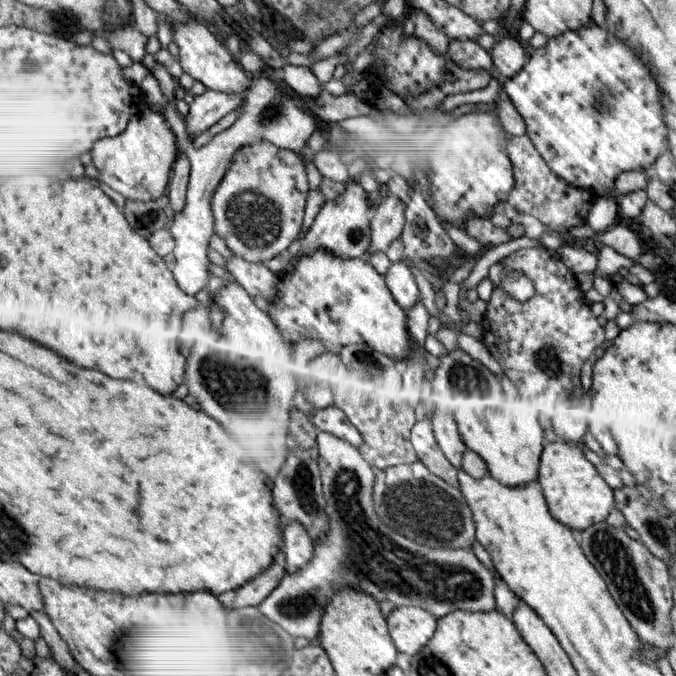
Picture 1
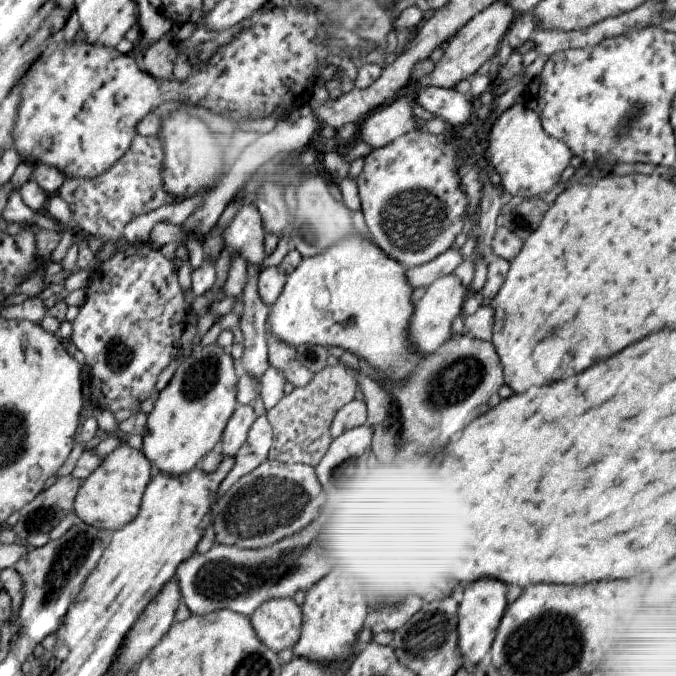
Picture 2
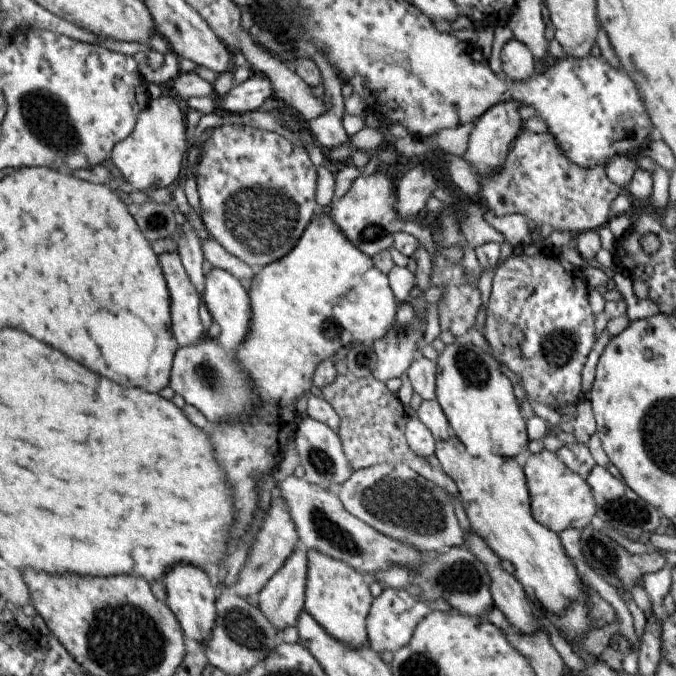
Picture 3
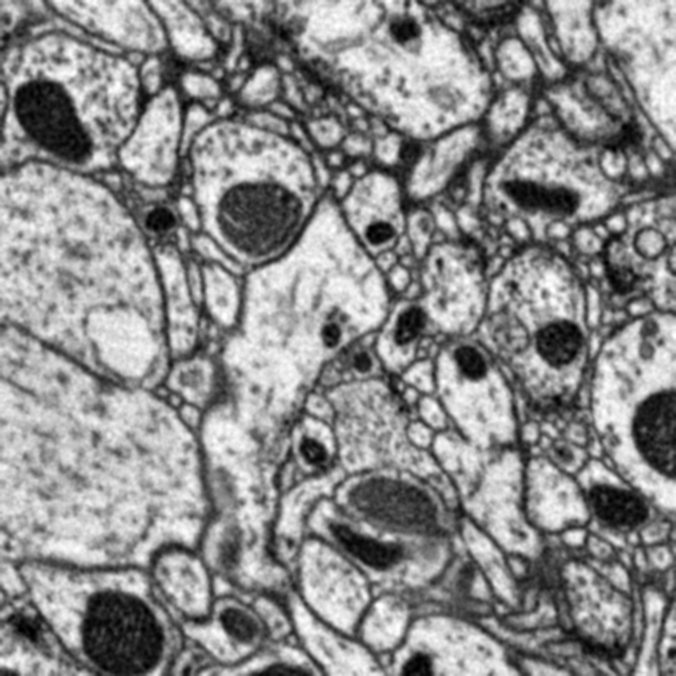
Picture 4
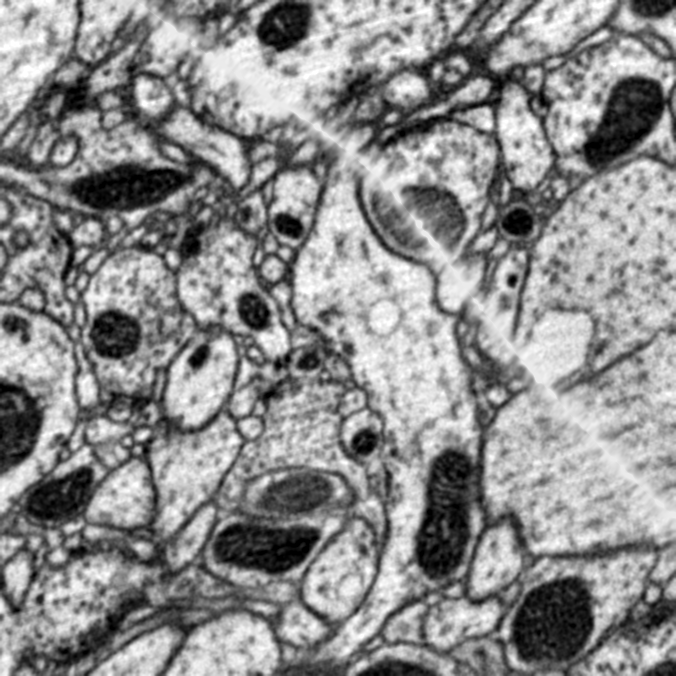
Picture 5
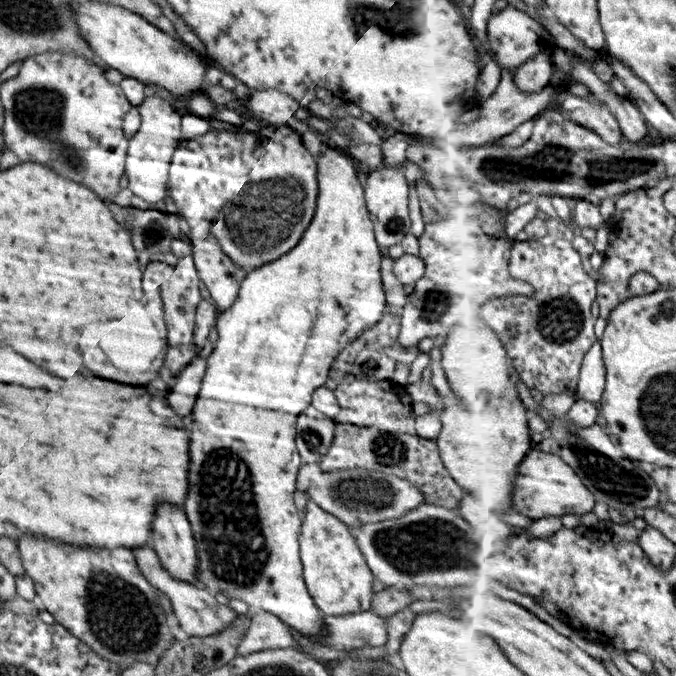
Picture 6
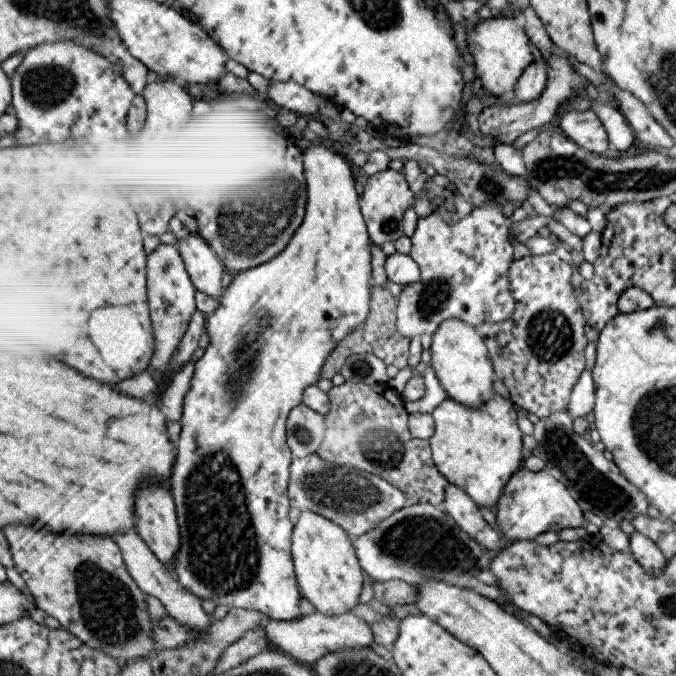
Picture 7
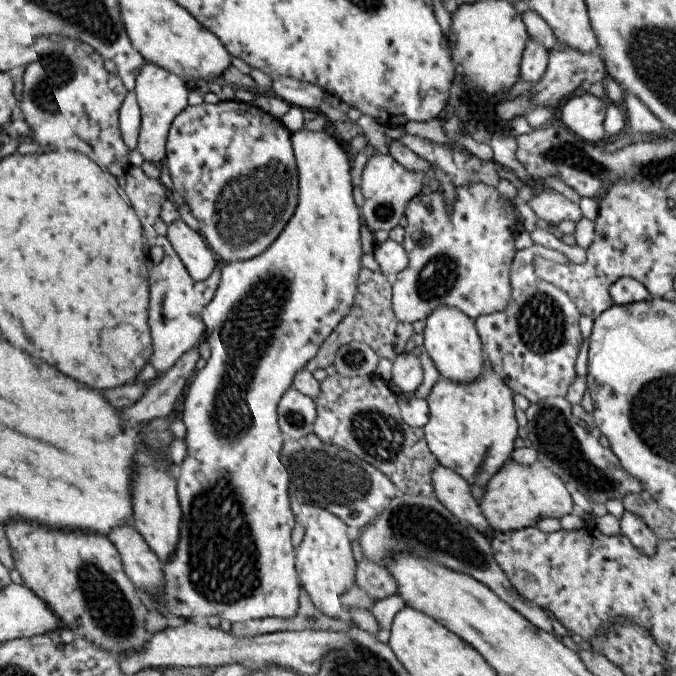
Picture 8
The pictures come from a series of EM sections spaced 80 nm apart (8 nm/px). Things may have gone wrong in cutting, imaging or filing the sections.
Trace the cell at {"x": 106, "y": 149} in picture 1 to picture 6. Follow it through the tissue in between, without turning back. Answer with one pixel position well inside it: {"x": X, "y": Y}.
{"x": 148, "y": 156}

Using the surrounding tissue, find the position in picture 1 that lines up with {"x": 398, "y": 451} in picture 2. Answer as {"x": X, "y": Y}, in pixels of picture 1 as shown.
{"x": 284, "y": 452}

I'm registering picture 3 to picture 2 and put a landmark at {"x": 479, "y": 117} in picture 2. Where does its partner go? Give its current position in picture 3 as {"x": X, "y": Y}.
{"x": 196, "y": 117}

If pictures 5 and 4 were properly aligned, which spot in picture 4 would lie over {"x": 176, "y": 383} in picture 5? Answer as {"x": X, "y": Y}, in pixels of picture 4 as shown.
{"x": 495, "y": 387}

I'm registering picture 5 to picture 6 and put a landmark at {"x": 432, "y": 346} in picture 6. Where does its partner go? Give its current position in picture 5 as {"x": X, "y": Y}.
{"x": 247, "y": 344}

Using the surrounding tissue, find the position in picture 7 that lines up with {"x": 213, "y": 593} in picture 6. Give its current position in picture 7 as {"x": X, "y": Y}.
{"x": 205, "y": 595}

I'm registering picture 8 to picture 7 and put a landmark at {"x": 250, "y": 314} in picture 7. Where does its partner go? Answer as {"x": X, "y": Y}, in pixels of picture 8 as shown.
{"x": 245, "y": 304}

